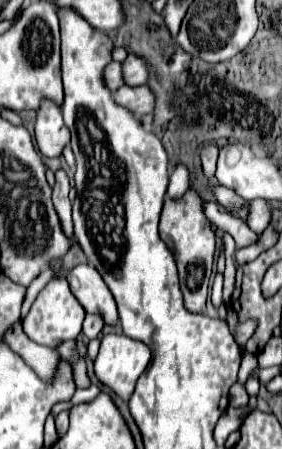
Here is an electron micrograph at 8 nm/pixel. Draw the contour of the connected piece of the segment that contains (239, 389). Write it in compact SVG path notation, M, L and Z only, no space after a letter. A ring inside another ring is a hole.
M235 383L229 391L229 405L232 407L240 407L246 405L249 401L249 394L244 384Z

